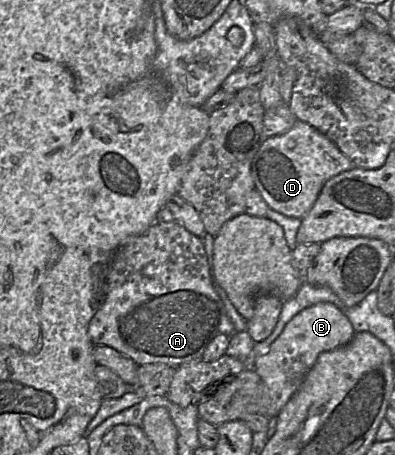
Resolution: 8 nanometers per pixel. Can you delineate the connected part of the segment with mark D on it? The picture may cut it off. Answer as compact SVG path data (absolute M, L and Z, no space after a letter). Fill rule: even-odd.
M297 120L287 133L264 140L252 162L252 175L255 188L270 208L288 217L303 219L327 181L354 167L328 137Z

